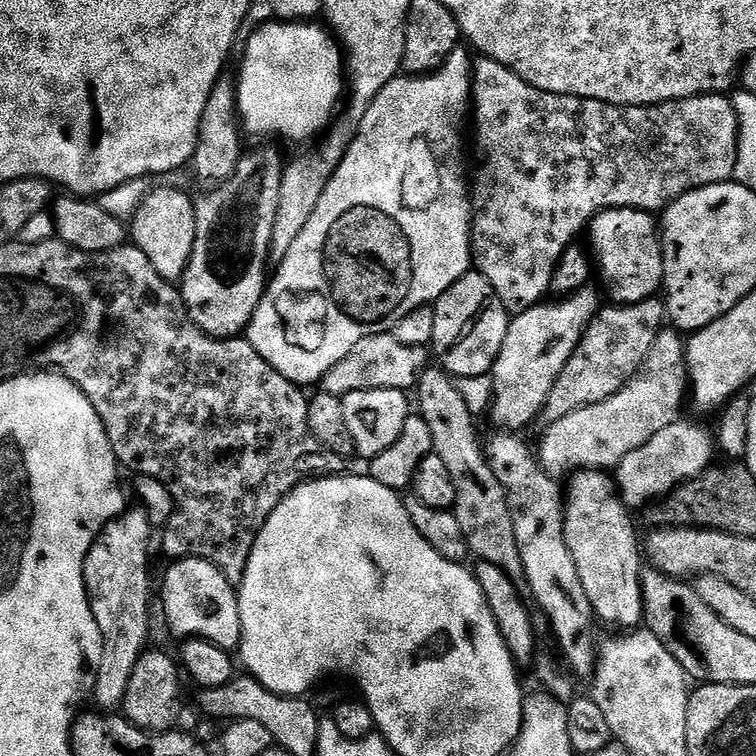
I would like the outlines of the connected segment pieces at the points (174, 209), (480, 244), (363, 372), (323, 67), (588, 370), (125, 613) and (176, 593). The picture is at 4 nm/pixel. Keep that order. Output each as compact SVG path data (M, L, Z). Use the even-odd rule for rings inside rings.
M153 187L130 221L131 243L150 258L150 266L154 266L154 270L169 282L184 279L195 237L196 205L193 197L188 197L178 188Z
M480 58L477 59L474 64L474 75L472 78L472 104L474 105L474 116L476 112L476 168L474 164L474 175L470 180L470 195L472 198L472 259L474 261L475 271L480 272L486 278L486 282L490 282L490 286L494 286L494 294L498 294L498 298L504 303L504 307L512 314L530 310L535 304L541 303L541 301L547 297L544 295L549 295L552 286L552 275L556 269L556 263L560 261L564 251L566 251L573 241L575 241L572 239L574 239L580 231L581 235L581 233L591 225L593 218L599 212L604 212L608 208L636 208L639 212L656 214L667 208L669 204L675 202L682 194L686 194L690 190L701 188L702 186L727 184L736 174L738 142L740 141L740 123L736 117L736 107L732 105L731 99L724 94L717 94L714 96L695 96L694 98L686 98L685 100L671 100L665 104L647 104L646 106L607 104L606 102L598 102L597 100L583 100L577 96L563 96L562 94L550 94L546 90L538 90L534 86L530 86L526 83L522 78L518 78L518 74L514 74L506 66L502 66L498 62L494 62L487 58Z
M383 332L370 338L362 338L338 366L334 366L322 381L323 391L343 397L362 390L412 390L417 387L421 372L429 367L429 353L424 348L402 346L394 334Z
M271 23L262 25L244 48L244 61L236 76L236 111L240 114L240 123L247 135L248 132L252 136L276 135L296 144L303 140L315 141L333 123L346 92L346 61L342 49L333 33L327 27L319 28L319 23Z
M653 298L637 304L611 307L601 307L596 313L578 342L570 362L566 362L562 374L558 374L558 382L554 382L550 398L546 398L538 417L541 425L558 422L558 418L566 418L566 414L574 414L574 410L606 402L606 398L626 387L644 365L644 359L650 354L650 346L654 346L666 324L665 301Z
M139 506L129 507L110 521L98 534L98 538L84 559L84 585L88 600L92 603L92 613L100 627L102 642L102 662L98 666L94 689L95 707L100 710L116 710L126 698L126 686L130 686L130 674L138 658L146 650L148 623L152 620L152 568L148 565L148 547L152 544L154 529L146 510Z
M198 558L177 560L167 565L168 573L164 576L164 616L168 619L168 628L179 638L209 640L220 648L239 649L240 646L240 598L237 589L214 566Z

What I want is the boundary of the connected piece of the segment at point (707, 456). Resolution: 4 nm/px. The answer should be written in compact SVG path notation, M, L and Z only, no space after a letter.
M681 418L675 424L666 426L666 430L658 430L646 446L638 446L614 469L614 479L620 497L629 510L647 509L653 502L668 496L680 484L698 478L713 467L712 455L717 455L718 445L713 433L700 424L691 424L687 418Z

